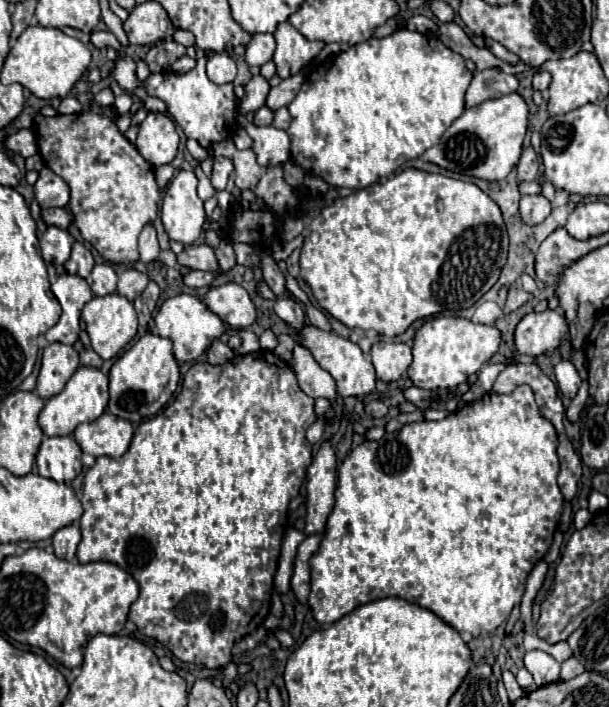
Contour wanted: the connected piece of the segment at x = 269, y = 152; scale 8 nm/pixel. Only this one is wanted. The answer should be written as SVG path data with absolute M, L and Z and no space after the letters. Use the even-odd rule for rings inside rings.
M249 124L247 134L253 140L251 150L257 154L259 166L277 166L285 164L289 156L289 136L285 130L279 130L275 126L255 126Z

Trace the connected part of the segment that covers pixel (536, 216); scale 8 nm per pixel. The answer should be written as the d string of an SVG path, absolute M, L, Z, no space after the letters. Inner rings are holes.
M543 194L521 196L521 218L527 224L543 222L549 216L549 212L551 212L551 202Z

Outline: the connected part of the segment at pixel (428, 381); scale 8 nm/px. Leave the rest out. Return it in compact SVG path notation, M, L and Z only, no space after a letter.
M431 318L415 332L411 346L413 362L407 368L407 376L417 388L453 388L467 382L467 378L475 374L481 368L481 364L497 352L497 348L499 330L495 326L475 324L465 318Z

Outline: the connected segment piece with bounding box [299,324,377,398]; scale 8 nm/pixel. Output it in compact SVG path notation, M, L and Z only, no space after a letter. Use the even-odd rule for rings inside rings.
M305 324L299 330L299 340L311 352L311 356L317 360L317 364L325 372L331 374L331 378L335 380L335 386L337 386L337 394L341 398L365 396L365 394L373 392L377 376L375 376L375 370L373 370L371 360L363 356L361 348L357 344L353 344L351 340L347 340L347 338L335 334L335 332L325 332L325 330L319 330L319 328L309 326L309 324Z

